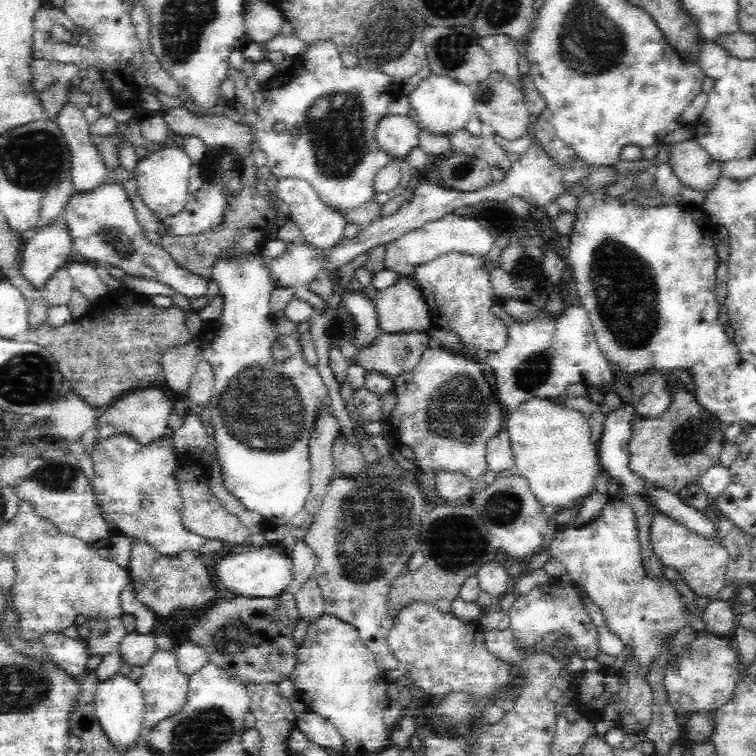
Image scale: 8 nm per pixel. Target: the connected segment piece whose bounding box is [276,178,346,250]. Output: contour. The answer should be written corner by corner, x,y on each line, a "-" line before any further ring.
298,178
282,180
282,182
278,182
276,194
278,194
278,200
282,200
282,202
286,202
290,206
290,220
294,224
298,224
302,238
308,240
312,246
318,246
318,248
326,250
326,248
338,244
338,240
344,238
346,220
342,218
340,212
336,212
332,206
328,206
328,204
324,204
320,200
320,194
312,188
310,182
298,180

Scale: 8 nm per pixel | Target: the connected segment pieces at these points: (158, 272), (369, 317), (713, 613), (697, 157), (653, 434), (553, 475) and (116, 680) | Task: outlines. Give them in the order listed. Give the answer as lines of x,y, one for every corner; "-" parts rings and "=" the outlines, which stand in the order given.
106,182
104,188
86,194
86,196
72,196
64,210
64,220
72,230
74,248
88,260
98,262
100,266
110,264
122,268
128,274
138,278
156,280
170,286
174,292
186,296
188,300
196,300
206,296
208,280
190,274
188,270
180,270
168,252
164,252
158,244
144,238
138,220
134,218
134,208
118,184
=
350,292
348,296
350,296
350,298
344,300
344,304
346,304
348,310
352,310
356,322
360,324
360,326
358,326
358,340
356,340
356,346
360,348
360,346
366,346
368,342
376,340
378,336
382,336
382,332
378,330
374,304
372,304
364,294
=
714,600
708,604
706,612
702,614
702,620
708,628
710,634
714,636
726,636
732,634
738,626
738,612
734,610
734,606
726,600
=
692,138
672,146
670,164
684,186
704,192
720,176
722,162
714,160
702,144
=
684,386
676,392
660,418
636,418
630,442
630,468
656,488
680,494
686,486
698,484
714,466
722,466
720,456
726,446
724,426
710,410
706,410
694,394
=
532,398
524,402
520,408
516,408
512,414
506,416
506,432
510,434
510,444
514,452
514,462
522,478
526,478
534,498
542,506
554,506
554,508
570,508
582,504
590,494
596,492
596,478
602,474
600,462
598,462
598,446
592,442
592,428
590,420
586,420
578,410
568,408
562,402
546,400
546,398
=
114,674
110,678
104,678
98,684
96,690
96,714
100,724
104,726
104,732
108,734
110,742
116,748
122,746
132,746
140,742
140,734
142,734
142,718
144,718
144,692
140,688
140,684
136,684
132,678
124,676
124,674

